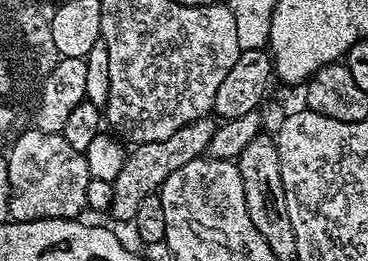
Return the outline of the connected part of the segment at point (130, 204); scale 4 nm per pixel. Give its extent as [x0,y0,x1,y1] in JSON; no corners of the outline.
[110,115,217,222]

